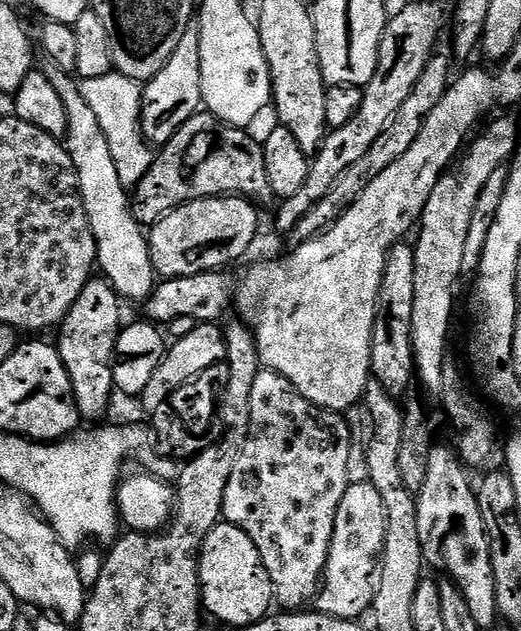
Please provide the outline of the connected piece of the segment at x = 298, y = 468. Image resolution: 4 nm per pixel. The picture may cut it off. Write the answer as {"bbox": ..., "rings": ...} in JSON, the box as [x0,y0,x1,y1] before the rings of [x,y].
{"bbox":[222,370,351,610],"rings":[[[263,370],[256,374],[256,383],[252,386],[250,399],[250,429],[248,438],[244,442],[244,450],[236,462],[236,470],[232,470],[232,478],[228,480],[228,490],[224,490],[224,506],[222,520],[228,524],[235,524],[248,538],[252,538],[256,550],[260,550],[260,562],[264,562],[264,570],[268,570],[268,578],[272,578],[274,598],[277,607],[282,610],[302,610],[306,604],[315,599],[319,588],[322,587],[322,575],[328,562],[328,546],[332,546],[332,526],[336,526],[336,510],[344,499],[344,490],[351,484],[348,478],[348,454],[350,453],[350,427],[346,425],[345,415],[330,412],[327,408],[316,406],[308,398],[304,398],[278,372]]]}

